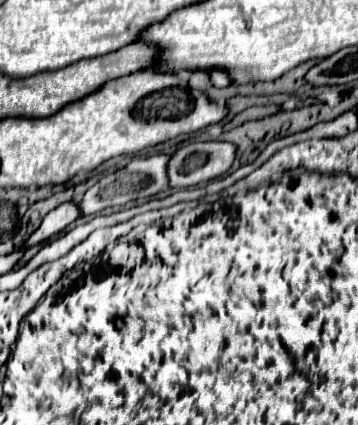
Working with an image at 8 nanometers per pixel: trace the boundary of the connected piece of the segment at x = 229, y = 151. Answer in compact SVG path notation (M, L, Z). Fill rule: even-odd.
M192 142L170 154L166 174L170 188L206 184L226 174L236 148L228 142Z

